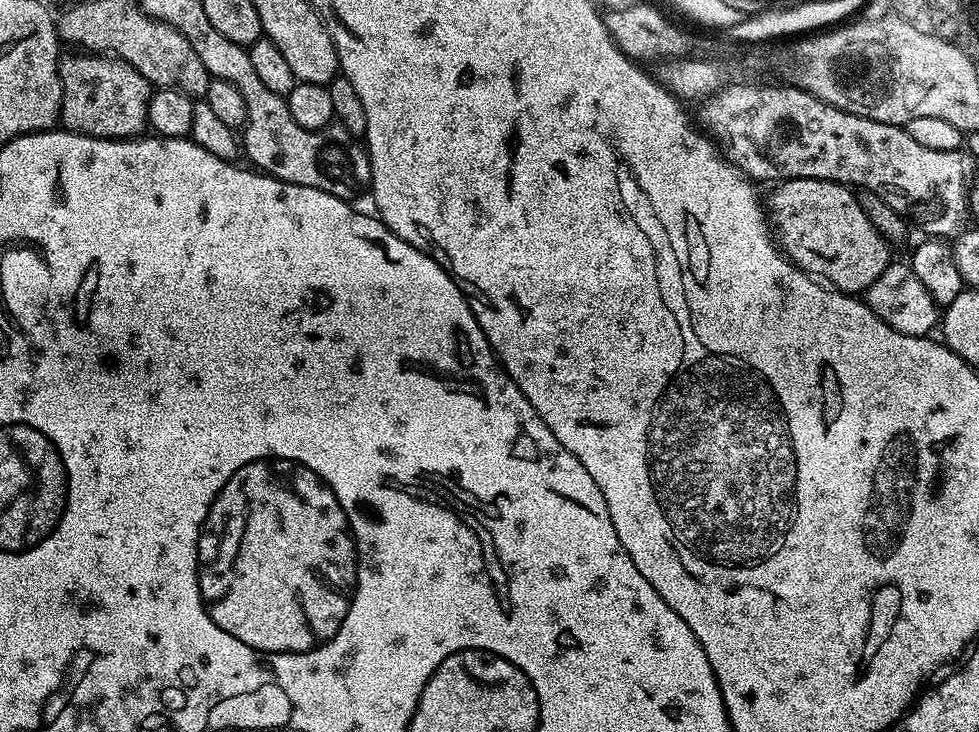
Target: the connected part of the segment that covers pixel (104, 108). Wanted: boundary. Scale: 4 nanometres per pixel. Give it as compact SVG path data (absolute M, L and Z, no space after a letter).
M81 51L81 56L65 55L60 62L62 106L59 123L69 132L97 136L103 140L136 138L148 128L148 103L154 91L134 66L111 54Z

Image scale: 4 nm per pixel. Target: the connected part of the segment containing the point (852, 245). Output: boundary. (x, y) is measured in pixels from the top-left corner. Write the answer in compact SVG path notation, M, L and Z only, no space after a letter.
M794 176L781 179L776 186L766 196L766 215L778 237L779 247L792 263L813 277L823 278L831 287L849 294L863 293L874 282L874 278L878 278L878 274L886 270L893 259L892 248L872 225L871 218L867 216L849 185L833 180L820 180L817 176Z

